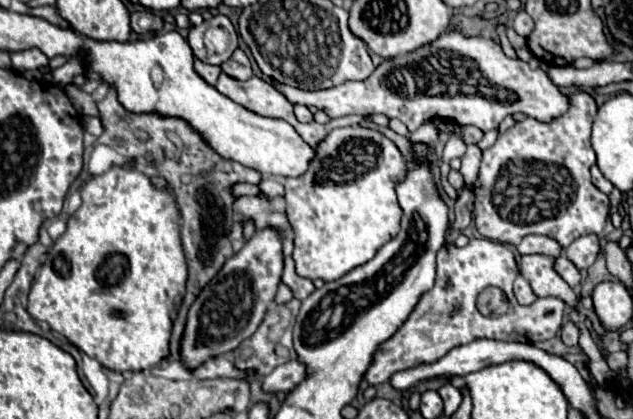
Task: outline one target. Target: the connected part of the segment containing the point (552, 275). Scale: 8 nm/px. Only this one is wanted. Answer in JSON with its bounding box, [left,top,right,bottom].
[519,254,577,306]

